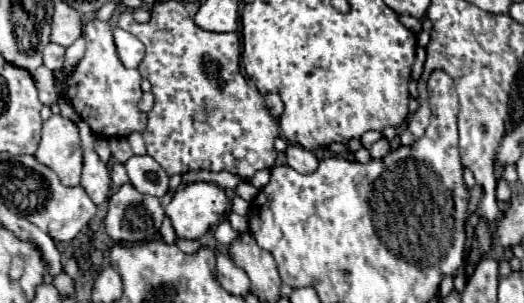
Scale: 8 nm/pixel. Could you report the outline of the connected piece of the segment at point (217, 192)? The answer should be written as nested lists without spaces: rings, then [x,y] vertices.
[[[194,182],[166,204],[166,214],[172,220],[176,236],[198,240],[212,224],[224,220],[228,204],[230,200],[218,184]]]

